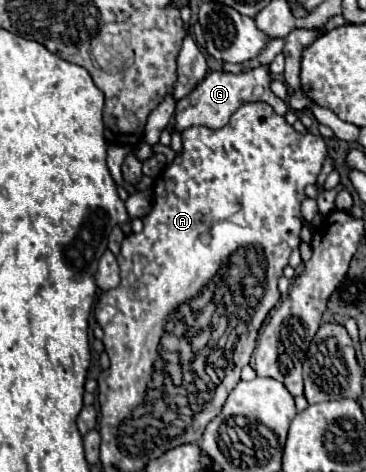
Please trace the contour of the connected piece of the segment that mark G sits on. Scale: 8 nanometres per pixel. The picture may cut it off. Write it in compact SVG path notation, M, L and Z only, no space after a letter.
M260 66L252 72L242 72L242 74L230 74L230 72L212 72L208 74L192 92L188 98L180 100L176 104L174 112L174 132L182 132L190 126L208 126L208 128L222 128L228 124L230 116L234 110L242 106L242 102L266 102L274 108L276 114L284 116L288 112L288 106L284 100L272 94L270 90L270 70L268 66Z

